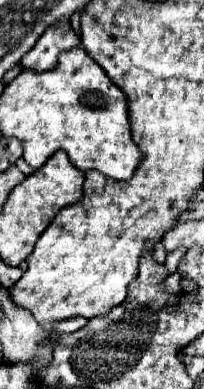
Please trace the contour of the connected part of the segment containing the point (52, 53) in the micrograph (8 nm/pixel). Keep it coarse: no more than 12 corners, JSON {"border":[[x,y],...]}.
{"border":[[67,20],[49,26],[21,66],[53,70],[59,54],[77,44]]}

